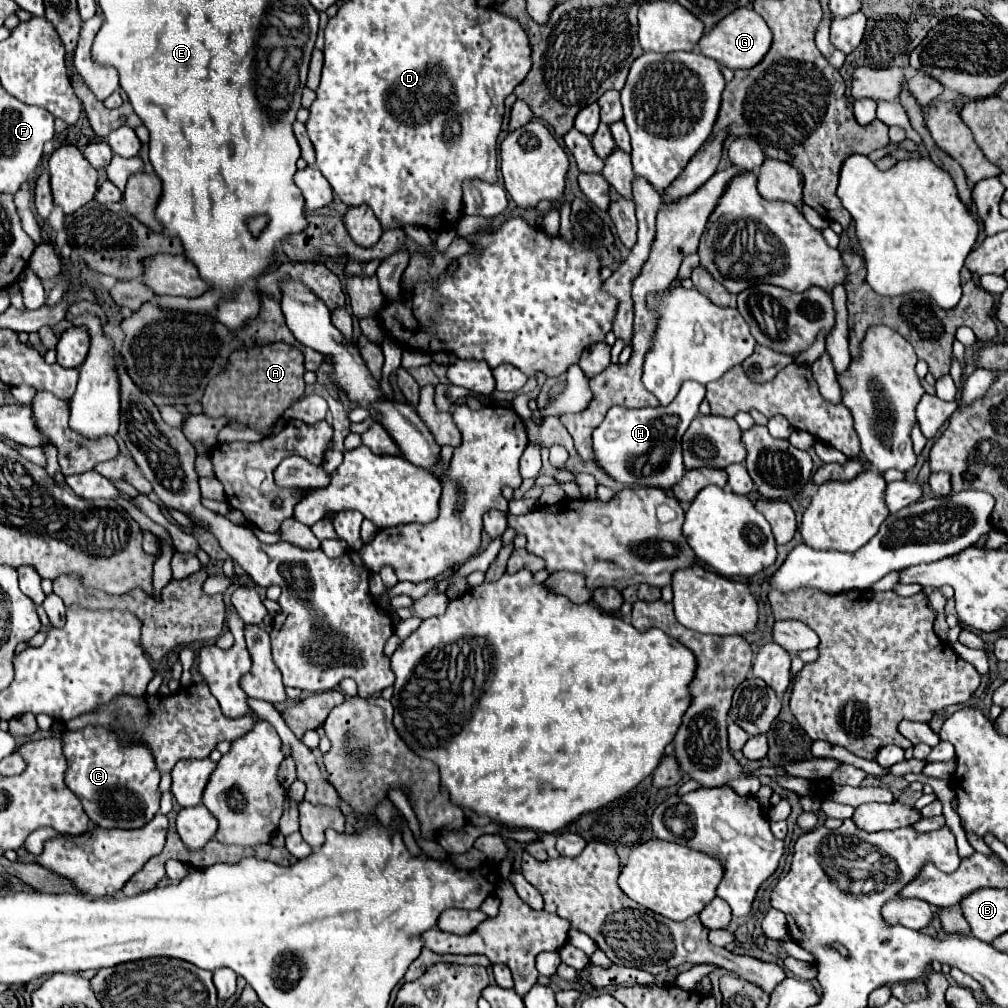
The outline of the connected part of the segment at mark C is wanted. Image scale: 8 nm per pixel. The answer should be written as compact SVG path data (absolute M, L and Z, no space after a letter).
M97 727L63 731L61 741L69 763L65 783L81 799L91 823L97 823L103 829L139 829L153 819L159 811L161 775L145 745L121 747L113 733Z

